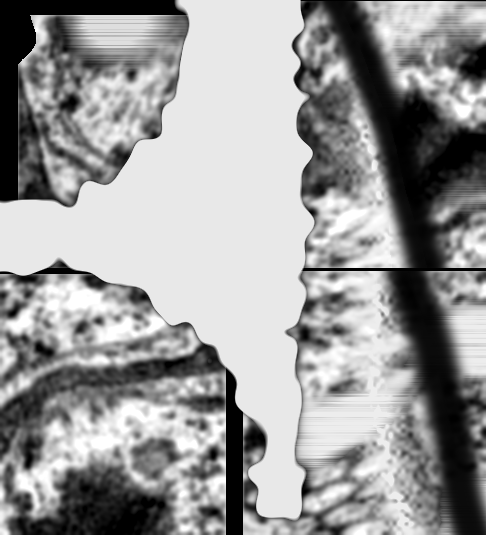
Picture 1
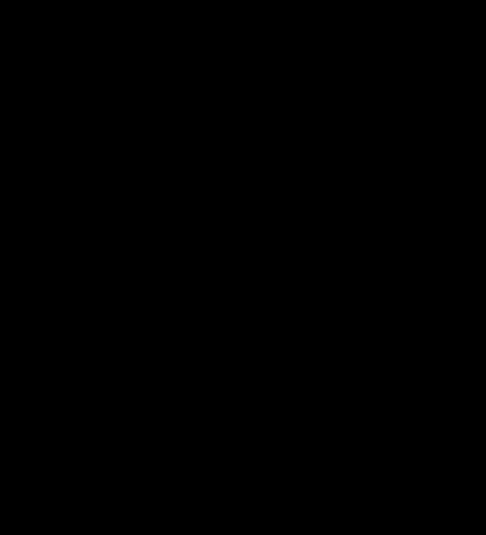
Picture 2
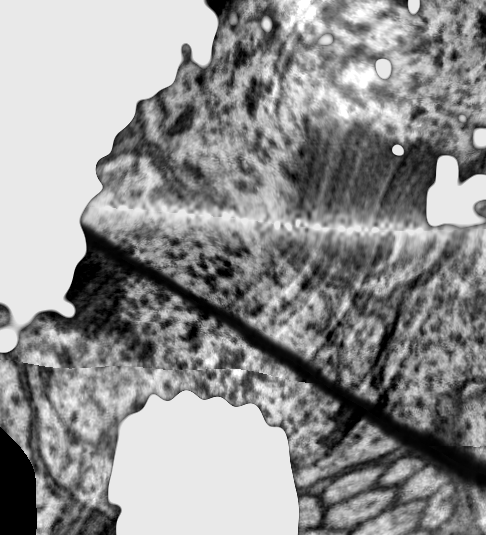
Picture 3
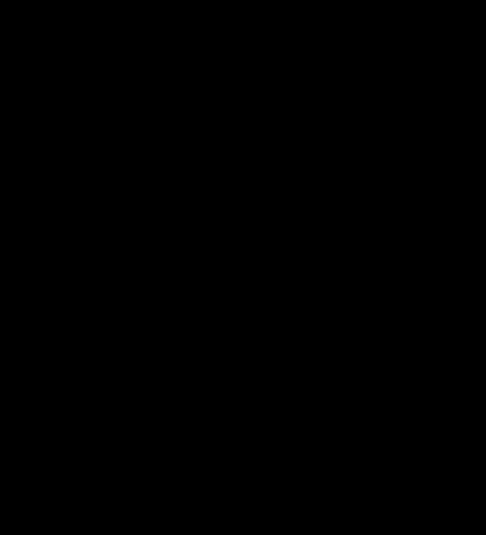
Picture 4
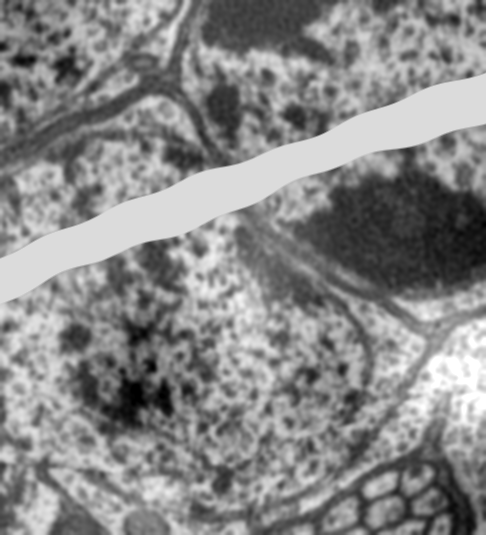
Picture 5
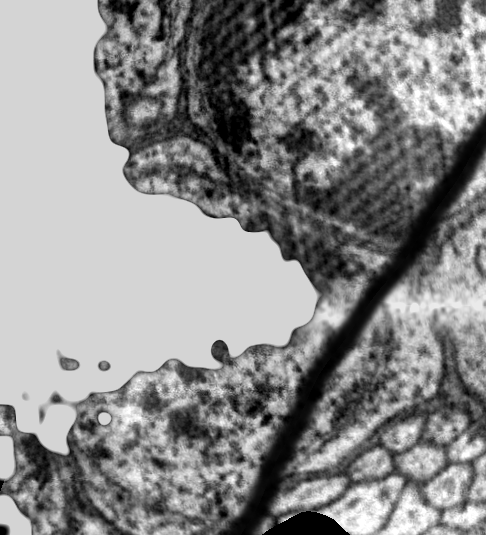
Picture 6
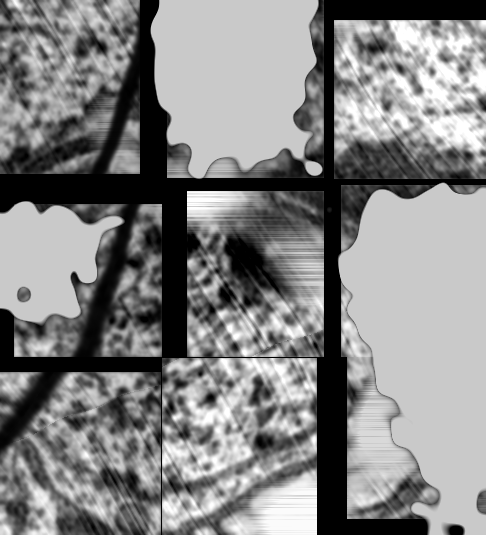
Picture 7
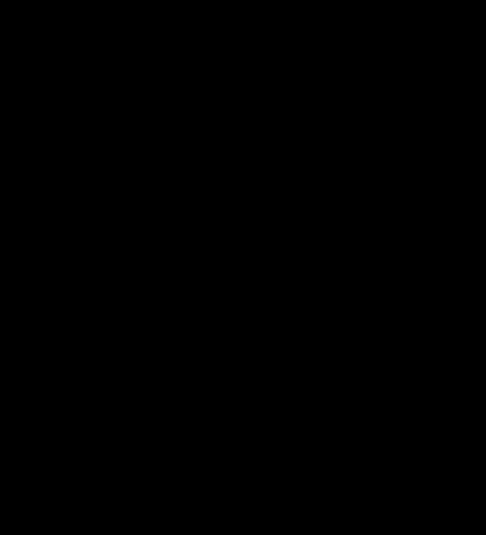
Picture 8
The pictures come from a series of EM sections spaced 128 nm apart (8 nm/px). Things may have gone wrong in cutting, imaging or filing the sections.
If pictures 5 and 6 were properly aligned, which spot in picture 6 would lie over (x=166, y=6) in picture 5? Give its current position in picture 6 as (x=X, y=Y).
(x=157, y=51)

